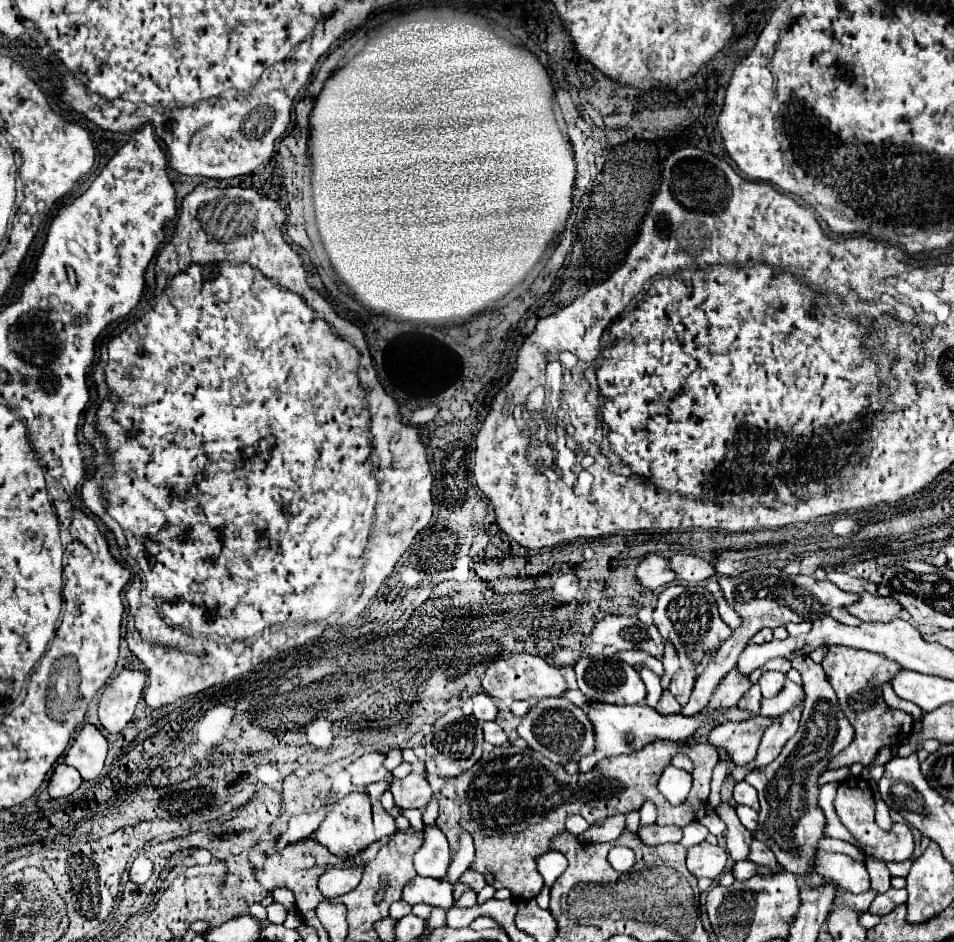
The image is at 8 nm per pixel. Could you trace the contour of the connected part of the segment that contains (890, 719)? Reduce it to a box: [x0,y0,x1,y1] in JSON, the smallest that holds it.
[821,646,913,770]

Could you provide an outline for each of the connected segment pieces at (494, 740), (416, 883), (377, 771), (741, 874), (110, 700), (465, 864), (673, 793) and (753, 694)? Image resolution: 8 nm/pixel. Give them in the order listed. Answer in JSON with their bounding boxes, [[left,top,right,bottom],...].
[[483,722,507,746],[401,876,453,910],[347,754,394,786],[731,860,775,882],[99,670,145,734],[447,832,475,882],[659,766,691,804],[739,684,761,712]]

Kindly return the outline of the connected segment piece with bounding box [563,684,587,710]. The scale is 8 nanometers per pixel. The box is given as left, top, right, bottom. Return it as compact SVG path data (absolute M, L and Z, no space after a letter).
M571 684L571 686L567 688L567 692L563 692L563 696L565 696L567 700L571 700L575 706L579 706L579 708L583 708L583 710L585 710L585 706L587 706L585 702L587 702L587 700L585 700L585 696L577 690L577 686L573 686L573 684Z

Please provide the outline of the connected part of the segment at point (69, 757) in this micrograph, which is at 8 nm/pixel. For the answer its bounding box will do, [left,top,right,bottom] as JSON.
[65,724,107,780]

